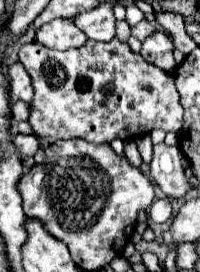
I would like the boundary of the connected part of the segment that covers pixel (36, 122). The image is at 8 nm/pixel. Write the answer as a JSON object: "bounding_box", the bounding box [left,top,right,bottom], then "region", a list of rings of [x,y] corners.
{"bounding_box":[19,39,183,143],"region":[[[113,39],[109,43],[87,41],[79,49],[67,51],[45,49],[41,43],[31,41],[19,49],[19,61],[29,73],[35,89],[29,123],[33,127],[33,133],[45,137],[47,143],[71,137],[81,137],[93,143],[109,143],[115,137],[131,141],[137,139],[139,135],[151,133],[153,129],[181,131],[183,109],[179,103],[179,93],[175,89],[175,79],[169,77],[157,65],[147,63],[141,55],[133,53],[129,45],[121,43],[119,39]]]}

